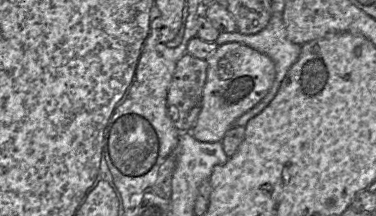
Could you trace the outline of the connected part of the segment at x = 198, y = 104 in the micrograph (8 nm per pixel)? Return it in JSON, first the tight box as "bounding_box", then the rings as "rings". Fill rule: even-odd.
{"bounding_box":[167,54,207,132],"rings":[[[185,54],[178,62],[168,89],[167,108],[174,126],[181,132],[190,132],[202,107],[203,88],[207,78],[207,61]]]}

